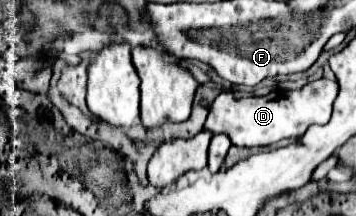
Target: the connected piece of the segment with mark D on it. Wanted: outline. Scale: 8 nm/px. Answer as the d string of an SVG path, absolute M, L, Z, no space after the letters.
M325 78L307 82L301 90L273 90L267 96L233 98L231 92L223 92L209 106L205 130L225 132L237 146L271 146L283 138L303 136L311 124L327 124L335 94L333 84Z

